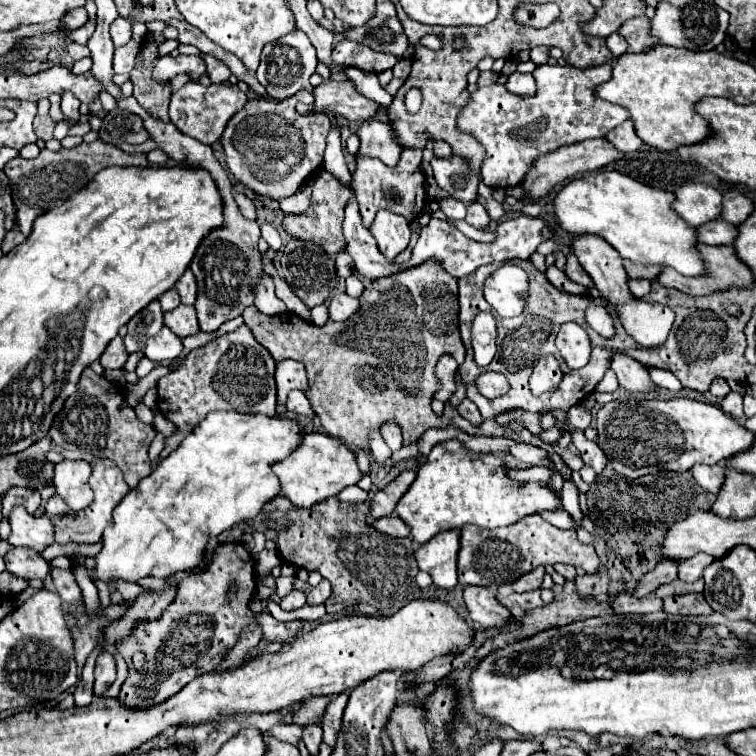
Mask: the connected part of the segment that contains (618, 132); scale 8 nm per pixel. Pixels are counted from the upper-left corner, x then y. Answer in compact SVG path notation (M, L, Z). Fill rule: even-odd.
M626 120L622 122L620 126L616 126L614 130L610 130L606 136L604 136L618 152L634 152L642 146L642 140L636 136L634 132L634 126L632 126L632 120Z

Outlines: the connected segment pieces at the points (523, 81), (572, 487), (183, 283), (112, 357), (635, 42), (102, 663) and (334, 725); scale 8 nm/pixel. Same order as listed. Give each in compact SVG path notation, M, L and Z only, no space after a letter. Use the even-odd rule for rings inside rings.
M512 72L508 76L506 88L518 96L532 96L536 92L536 84L534 84L532 74L520 74L520 72Z
M566 478L566 480L564 480L562 508L566 508L576 522L582 518L582 510L580 510L580 504L578 504L578 488L576 488L576 484L572 482L572 478Z
M184 272L178 278L178 282L174 284L174 288L178 290L184 304L194 304L194 300L196 300L196 280L194 280L192 272Z
M116 336L110 344L108 344L108 350L104 350L104 354L100 356L100 364L106 368L106 370L112 370L112 368L122 368L128 360L128 352L124 348L124 340L122 336Z
M646 16L624 22L624 26L620 28L620 34L628 42L628 52L644 52L650 46L660 44L660 40L656 40L656 36L650 34L650 18Z
M102 654L98 660L96 660L96 670L94 670L94 676L96 676L96 682L94 682L94 696L102 696L110 684L116 680L116 662L114 662L114 656L112 654Z
M340 692L328 706L326 714L324 714L324 722L322 722L322 730L324 730L324 742L334 748L336 746L336 736L342 724L342 714L348 702L348 692Z

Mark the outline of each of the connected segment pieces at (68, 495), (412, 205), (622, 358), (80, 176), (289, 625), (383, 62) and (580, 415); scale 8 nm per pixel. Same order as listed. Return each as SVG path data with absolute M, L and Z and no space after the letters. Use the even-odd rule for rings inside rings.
M64 460L56 464L56 494L60 494L68 506L74 506L74 510L84 510L94 502L94 492L88 486L90 472L92 466L86 460Z
M404 149L394 168L390 168L384 162L374 160L374 158L358 158L356 164L358 164L358 168L352 174L352 178L354 178L352 180L352 188L354 188L358 204L360 204L362 224L366 228L372 226L374 214L380 208L388 208L394 214L402 214L410 222L420 216L420 212L424 210L424 206L428 202L426 178L424 178L424 174L420 170L420 164L422 164L422 152L420 152L420 149Z
M614 354L610 358L610 368L616 372L620 386L630 392L646 392L654 388L654 382L650 380L644 366L626 354Z
M96 140L92 144L78 144L76 148L62 148L60 152L42 150L38 158L26 160L26 158L14 158L4 166L6 176L10 178L12 186L12 198L16 206L16 224L24 236L30 236L34 220L48 212L50 208L62 206L64 200L68 200L76 190L82 190L100 170L110 166L150 166L146 154L128 154L122 152L114 144L104 144L102 140Z
M220 544L214 552L214 562L206 572L180 580L180 590L166 608L164 616L152 622L138 624L136 632L116 644L118 652L128 664L128 678L122 684L118 696L120 702L128 702L128 706L152 706L154 702L164 702L164 698L180 692L192 678L196 678L196 674L218 668L232 646L238 642L242 630L246 630L252 622L262 628L262 642L268 646L282 646L302 634L304 620L278 622L268 612L254 614L248 606L254 590L254 562L240 558L236 554L236 544ZM230 582L238 584L238 594L230 602L226 602ZM136 650L142 650L148 656L148 662L144 666L144 674L148 674L148 678L144 678L144 674L132 666L132 654Z
M342 40L336 44L336 48L332 50L332 60L338 66L356 66L362 68L364 72L384 72L388 68L394 68L396 64L396 56L392 54L380 54L374 52L368 46L360 46L352 40Z
M578 404L578 406L574 406L574 408L568 412L566 424L568 424L570 428L586 430L586 428L590 426L590 420L592 420L592 414L584 408L584 404Z

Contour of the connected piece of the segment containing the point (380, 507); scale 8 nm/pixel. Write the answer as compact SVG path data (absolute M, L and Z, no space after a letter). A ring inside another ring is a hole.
M404 470L398 478L394 478L386 488L378 490L370 502L370 516L382 518L394 512L396 502L402 498L402 494L410 488L410 484L416 478L416 470Z

